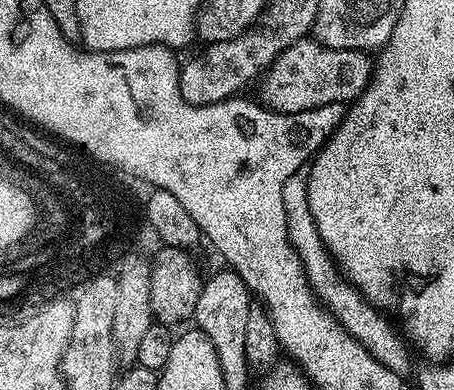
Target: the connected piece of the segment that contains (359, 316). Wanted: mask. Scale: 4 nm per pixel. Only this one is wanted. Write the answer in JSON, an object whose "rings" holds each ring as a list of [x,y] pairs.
{"rings":[[[309,166],[300,167],[297,173],[286,181],[282,189],[282,205],[286,211],[287,239],[293,245],[302,261],[308,284],[317,299],[325,303],[328,310],[343,328],[354,336],[380,364],[386,365],[392,372],[403,372],[406,347],[400,341],[397,328],[383,316],[385,315],[371,300],[361,294],[352,283],[344,280],[332,255],[318,233],[317,225],[309,209],[308,197]]]}

